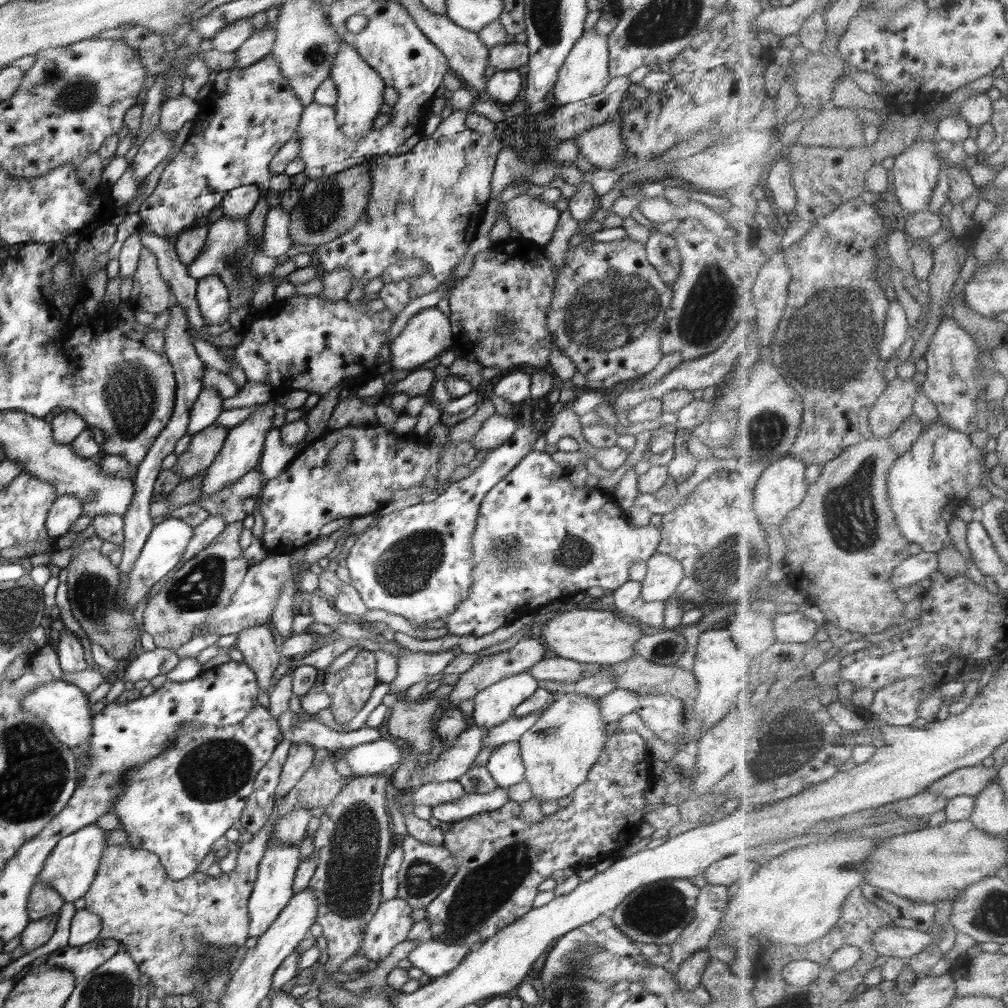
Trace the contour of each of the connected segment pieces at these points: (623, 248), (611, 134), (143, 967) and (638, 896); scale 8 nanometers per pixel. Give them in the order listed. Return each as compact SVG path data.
M628 234L622 240L611 242L585 240L569 247L564 268L555 278L546 328L558 349L587 378L586 386L604 391L618 382L640 378L656 368L664 355L660 350L660 328L663 327L673 291L648 262L645 245L634 241Z
M618 121L589 128L572 139L584 158L596 169L615 170L623 158L624 143Z
M333 754L326 756L321 763L320 766L312 766L304 772L304 776L290 793L275 804L270 819L260 832L253 835L249 842L242 843L238 850L236 868L229 874L222 873L220 877L213 878L207 874L194 872L186 879L171 880L156 853L145 848L107 845L101 856L94 883L84 897L87 910L102 919L103 928L99 937L114 939L121 946L125 946L125 951L138 965L141 974L145 974L159 991L174 996L195 992L200 1007L204 1007L206 1002L218 1003L226 992L232 974L247 954L247 948L244 946L249 938L250 917L247 904L256 882L259 862L266 852L275 822L292 812L296 806L309 809L328 807L328 804L331 804L342 789L351 782L350 779L342 778L335 770Z
M665 879L640 886L616 907L611 919L635 943L671 945L692 922L700 890L688 879Z

